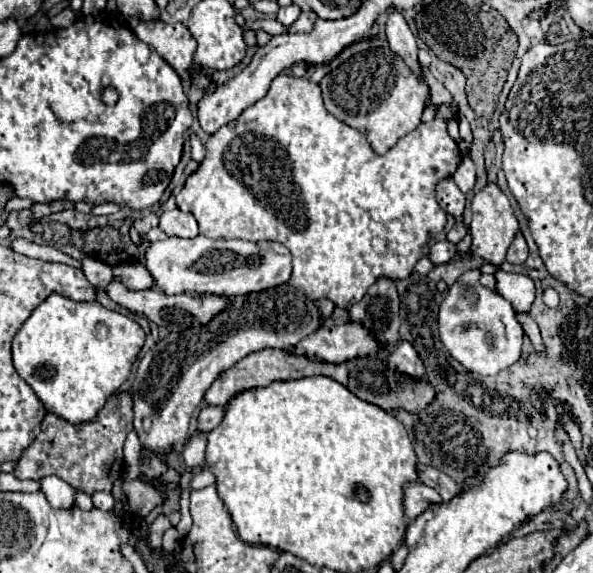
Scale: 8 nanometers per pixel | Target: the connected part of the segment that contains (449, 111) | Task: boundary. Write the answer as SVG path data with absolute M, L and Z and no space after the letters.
M431 97L427 99L427 107L433 107L437 117L443 121L459 121L459 107L455 103L431 103Z

